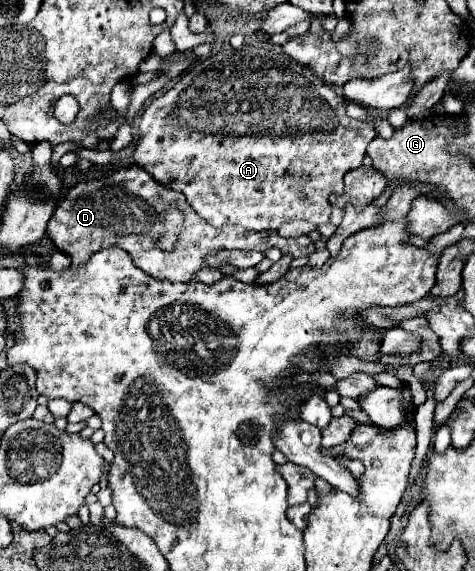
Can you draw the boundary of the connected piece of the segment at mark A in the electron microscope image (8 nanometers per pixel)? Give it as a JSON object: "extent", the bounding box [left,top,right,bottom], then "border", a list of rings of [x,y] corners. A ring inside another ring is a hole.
{"extent":[130,46,376,230],"border":[[[242,46],[240,50],[230,48],[200,60],[168,92],[164,92],[162,96],[150,102],[150,106],[142,112],[140,126],[138,126],[138,144],[130,156],[130,162],[142,166],[166,188],[180,190],[186,196],[192,210],[200,218],[204,218],[208,224],[214,224],[214,226],[238,224],[238,226],[254,228],[254,230],[278,230],[284,220],[298,218],[318,226],[330,220],[330,206],[328,206],[330,194],[342,192],[344,174],[362,164],[362,158],[366,156],[366,146],[370,144],[370,140],[374,140],[374,134],[376,130],[370,122],[358,122],[346,114],[346,100],[336,90],[332,90],[324,82],[318,82],[308,68],[302,68],[298,62],[288,58],[280,46],[272,46],[272,48]]]}

